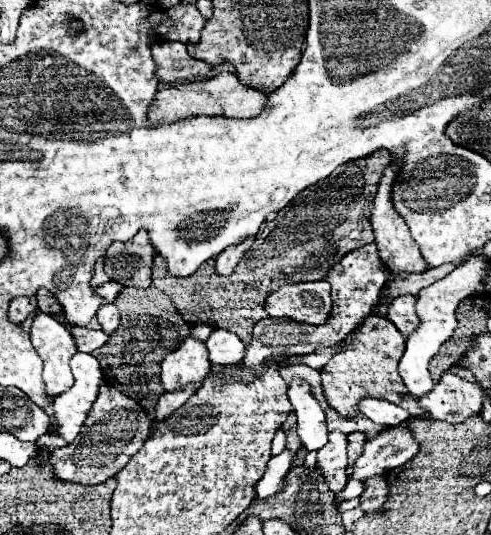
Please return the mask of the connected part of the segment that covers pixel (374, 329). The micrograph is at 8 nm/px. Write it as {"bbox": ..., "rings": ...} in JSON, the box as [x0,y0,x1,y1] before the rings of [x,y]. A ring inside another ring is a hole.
{"bbox":[321,315,429,419],"rings":[[[369,315],[365,323],[359,329],[359,335],[353,345],[349,345],[343,353],[335,355],[323,369],[321,369],[321,381],[323,381],[323,395],[329,401],[329,405],[339,411],[341,415],[349,415],[357,409],[357,403],[361,397],[371,395],[377,399],[387,399],[399,407],[403,407],[409,413],[415,413],[421,419],[429,419],[427,413],[421,409],[419,399],[413,397],[405,383],[401,381],[397,373],[399,359],[405,351],[405,337],[399,333],[399,329],[385,317]]]}

